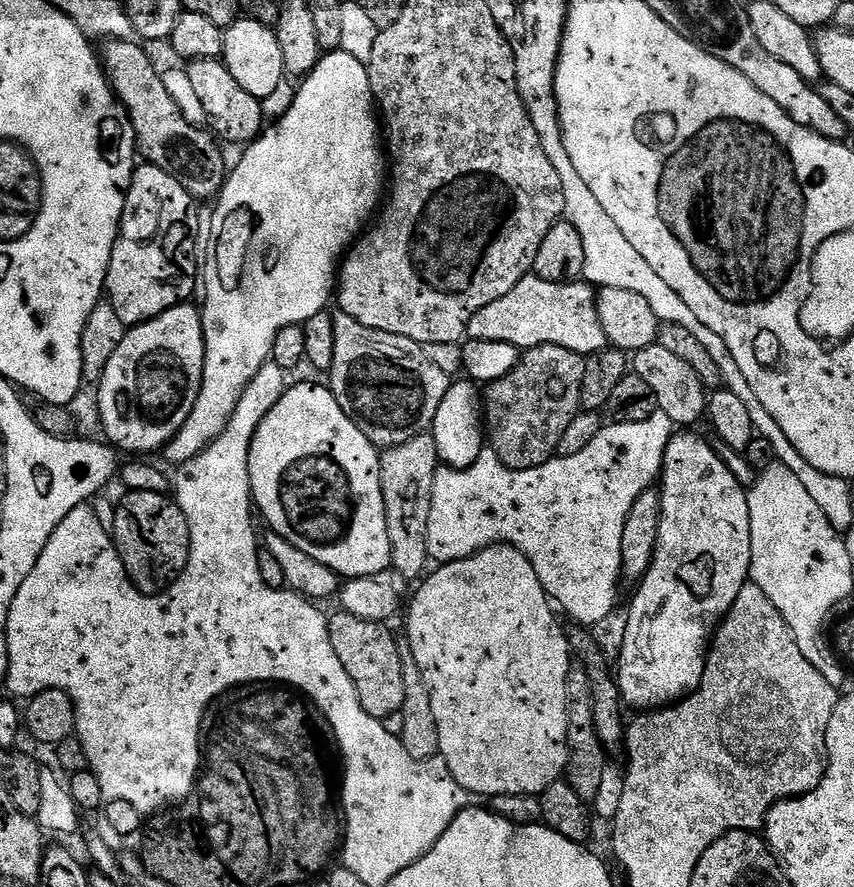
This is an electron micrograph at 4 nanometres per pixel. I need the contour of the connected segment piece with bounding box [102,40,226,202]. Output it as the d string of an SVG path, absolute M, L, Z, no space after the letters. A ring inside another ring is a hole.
M125 40L107 41L103 45L104 52L102 48L102 63L104 77L108 79L112 93L128 111L136 135L139 159L145 164L166 170L170 178L178 178L178 182L182 182L184 189L197 202L219 197L224 188L226 167L217 137L203 127L192 125L183 117L182 110L163 85L161 69L156 69L151 58L135 44Z

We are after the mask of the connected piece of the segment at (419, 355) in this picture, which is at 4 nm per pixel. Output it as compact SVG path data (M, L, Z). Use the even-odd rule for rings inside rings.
M337 311L332 317L334 322L334 366L330 373L330 387L338 406L350 417L370 438L377 449L393 448L402 442L410 442L410 438L425 435L431 429L450 385L450 377L442 374L430 358L426 358L424 345L416 344L410 338L402 338L398 334L386 334L377 328L362 326L350 314Z

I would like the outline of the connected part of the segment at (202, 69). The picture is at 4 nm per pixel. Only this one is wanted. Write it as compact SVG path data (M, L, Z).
M223 59L194 60L187 65L186 71L199 101L202 102L207 123L221 141L229 140L232 144L247 146L264 131L266 117L261 101L246 94L246 90L242 90L242 86L234 82L234 74L230 74Z

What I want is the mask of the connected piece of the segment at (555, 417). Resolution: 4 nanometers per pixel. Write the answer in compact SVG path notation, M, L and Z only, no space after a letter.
M543 344L527 349L521 355L516 368L506 378L498 378L483 389L483 423L486 425L486 440L507 468L530 470L542 466L556 456L558 442L566 434L570 422L581 412L580 391L586 374L586 359L566 346Z

